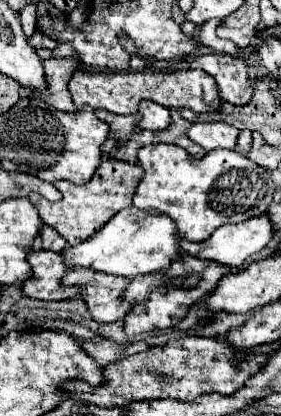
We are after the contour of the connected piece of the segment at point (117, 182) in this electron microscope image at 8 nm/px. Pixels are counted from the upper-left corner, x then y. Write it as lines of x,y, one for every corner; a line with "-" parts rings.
105,157
89,183
75,185
69,181
57,181
55,187
63,193
61,201
51,203
45,197
41,197
39,193
31,193
29,201
37,207
43,223
51,225
59,235
63,235
67,239
69,245
75,247
81,241
85,241
87,237
91,237
93,233
97,233
97,229
101,229
117,211
131,207
131,199
137,191
141,177
143,177
141,165
129,165
125,161
113,161
113,159

